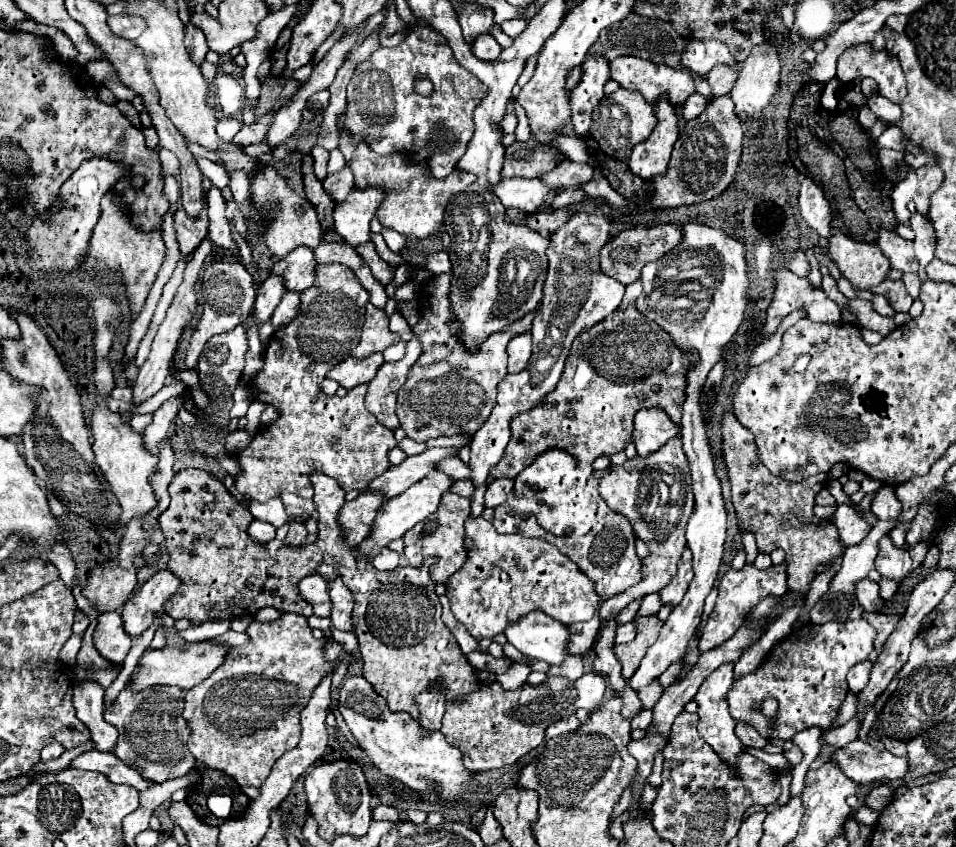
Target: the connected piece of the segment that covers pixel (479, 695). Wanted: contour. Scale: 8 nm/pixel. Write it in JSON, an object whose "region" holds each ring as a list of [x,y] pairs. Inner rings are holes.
{"region":[[[589,671],[579,679],[571,681],[567,677],[547,677],[541,685],[533,687],[525,683],[515,691],[505,691],[499,681],[491,685],[481,685],[481,691],[469,693],[461,705],[449,703],[441,733],[451,745],[457,745],[463,753],[463,765],[471,771],[489,771],[499,767],[509,767],[541,745],[545,729],[563,717],[573,715],[577,709],[593,711],[599,707],[605,691],[607,679],[601,673]]]}

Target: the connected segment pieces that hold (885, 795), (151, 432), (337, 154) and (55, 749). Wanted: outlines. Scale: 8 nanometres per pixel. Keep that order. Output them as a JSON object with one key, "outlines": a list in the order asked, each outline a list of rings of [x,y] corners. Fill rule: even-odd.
{"outlines":[[[[881,783],[881,785],[877,785],[877,787],[867,795],[865,805],[869,805],[871,809],[883,809],[885,801],[887,801],[891,795],[893,795],[893,789],[891,789],[891,787],[885,787],[885,785]]],[[[183,395],[171,397],[153,413],[153,423],[145,429],[145,437],[147,437],[145,445],[147,445],[147,449],[153,449],[155,453],[159,453],[157,451],[157,443],[167,437],[173,419],[179,415],[181,401],[183,401]]],[[[336,148],[332,152],[330,152],[330,158],[327,166],[328,174],[336,173],[341,170],[345,166],[345,158],[341,151]]],[[[59,743],[47,745],[47,747],[41,751],[41,763],[47,763],[47,761],[51,761],[51,759],[57,759],[63,751],[65,751],[65,749],[63,749]]]]}

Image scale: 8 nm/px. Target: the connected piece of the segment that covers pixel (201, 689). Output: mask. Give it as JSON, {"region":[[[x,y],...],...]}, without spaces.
{"region":[[[285,613],[279,621],[273,623],[253,621],[247,629],[247,635],[251,637],[249,645],[229,649],[225,663],[215,669],[215,673],[185,691],[183,717],[189,721],[191,727],[189,751],[199,765],[231,775],[241,787],[261,787],[269,777],[273,763],[283,753],[297,747],[297,741],[301,739],[301,709],[305,709],[305,701],[309,701],[321,677],[325,677],[325,673],[333,673],[343,661],[353,665],[357,663],[357,659],[351,653],[343,651],[337,665],[329,665],[329,661],[325,661],[325,641],[329,639],[315,639],[307,625],[307,617],[295,613]]]}

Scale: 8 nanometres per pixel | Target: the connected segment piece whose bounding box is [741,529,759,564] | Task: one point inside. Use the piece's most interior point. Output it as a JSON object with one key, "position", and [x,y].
{"position":[750,548]}

